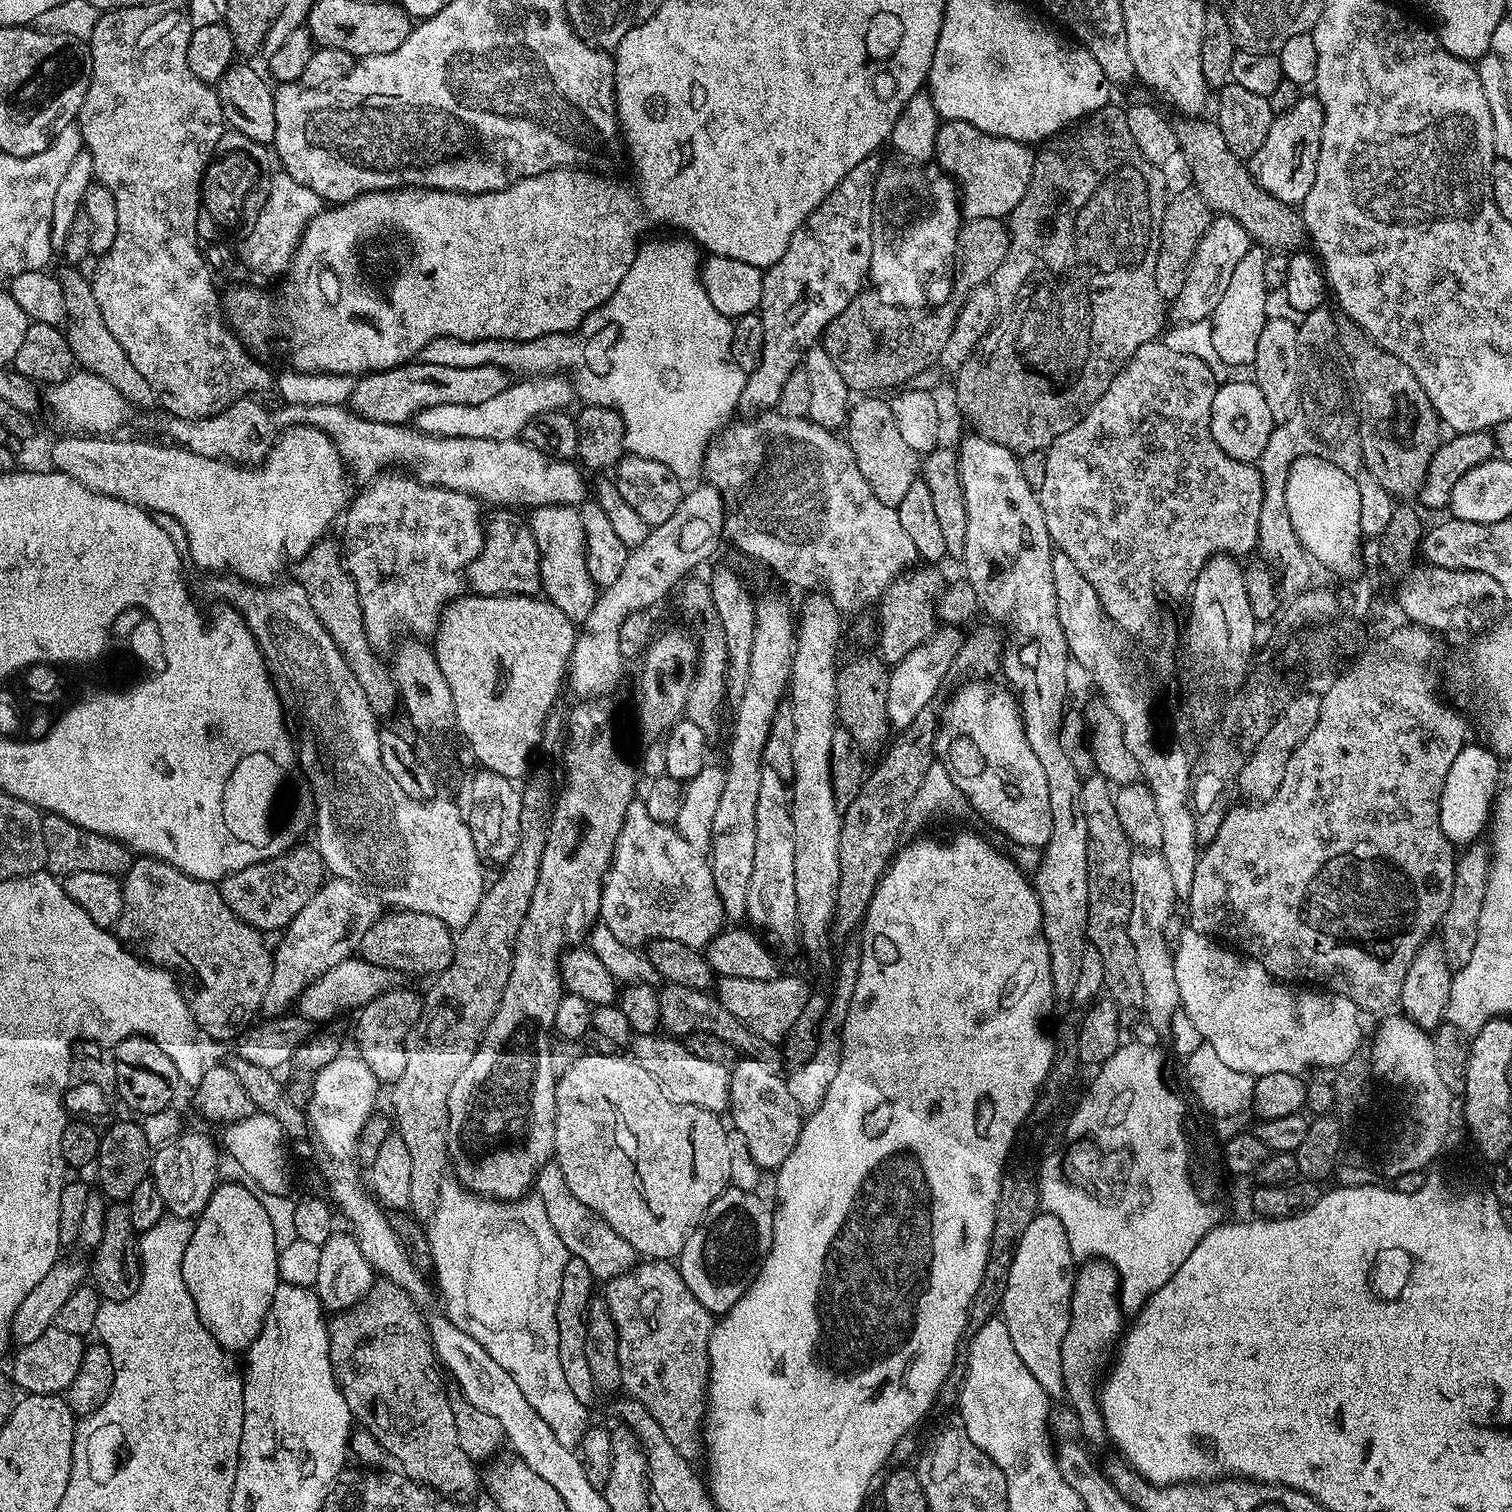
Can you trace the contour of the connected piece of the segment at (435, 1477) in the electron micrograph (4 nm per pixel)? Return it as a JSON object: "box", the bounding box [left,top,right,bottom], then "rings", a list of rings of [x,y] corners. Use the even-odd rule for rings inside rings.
{"box":[328,1279,478,1498],"rings":[[[381,1279],[379,1282],[373,1283],[363,1303],[331,1317],[328,1324],[328,1341],[330,1342],[330,1354],[328,1357],[336,1373],[336,1383],[340,1385],[348,1397],[348,1409],[359,1419],[361,1416],[369,1424],[365,1425],[370,1429],[372,1437],[375,1438],[389,1457],[393,1456],[400,1463],[398,1465],[399,1471],[411,1480],[416,1481],[416,1483],[425,1485],[431,1488],[432,1491],[440,1493],[441,1496],[464,1498],[467,1497],[464,1496],[467,1492],[472,1492],[476,1488],[476,1470],[478,1468],[458,1444],[458,1428],[455,1425],[454,1410],[451,1408],[449,1393],[444,1393],[444,1380],[440,1377],[442,1368],[436,1359],[436,1350],[432,1346],[432,1340],[428,1336],[428,1325],[425,1317],[423,1315],[420,1317],[420,1312],[416,1309],[416,1304],[412,1300],[415,1299],[409,1292],[402,1290],[397,1284],[391,1284],[389,1280]]]}

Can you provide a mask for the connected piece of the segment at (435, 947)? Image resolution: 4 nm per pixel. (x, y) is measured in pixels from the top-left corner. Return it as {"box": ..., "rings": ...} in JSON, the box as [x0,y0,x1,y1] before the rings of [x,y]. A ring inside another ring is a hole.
{"box":[358,910,453,974],"rings":[[[388,910],[363,935],[358,952],[371,964],[383,964],[392,970],[408,968],[425,960],[432,974],[436,974],[451,962],[453,943],[453,929],[447,928],[442,918],[414,910]]]}

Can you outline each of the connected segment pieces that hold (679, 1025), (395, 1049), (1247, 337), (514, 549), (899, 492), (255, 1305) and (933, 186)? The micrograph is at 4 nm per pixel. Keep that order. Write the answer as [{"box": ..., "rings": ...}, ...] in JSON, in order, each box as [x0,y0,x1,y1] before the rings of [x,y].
[{"box":[659,983,781,1066],"rings":[[[665,983],[663,987],[659,989],[660,1023],[665,1033],[676,1038],[683,1038],[695,1032],[715,1034],[741,1057],[773,1066],[781,1063],[781,1049],[773,1041],[762,1038],[762,1034],[754,1034],[754,1030],[750,1030],[742,1021],[734,1018],[734,1014],[730,1014],[730,1010],[726,1010],[726,1006],[722,1006],[715,995],[699,988],[687,988],[677,984]]]},{"box":[356,986,424,1086],"rings":[[[393,986],[359,1009],[356,1020],[356,1048],[361,1060],[370,1066],[370,1070],[381,1085],[391,1086],[406,1070],[406,1038],[418,1022],[420,1011],[424,1008],[421,993],[411,992],[408,988]]]},{"box":[1210,246,1270,368],"rings":[[[1250,246],[1246,255],[1238,261],[1238,267],[1226,285],[1222,294],[1222,302],[1212,311],[1210,317],[1210,335],[1214,342],[1214,354],[1221,365],[1229,364],[1232,368],[1240,368],[1243,364],[1251,365],[1256,358],[1258,338],[1262,334],[1262,326],[1270,314],[1266,310],[1266,298],[1269,290],[1265,281],[1265,265],[1267,255],[1265,249]]]},{"box":[466,510,541,596],"rings":[[[496,510],[493,512],[496,513],[493,516],[489,515],[486,520],[482,550],[478,554],[478,558],[474,558],[474,562],[470,562],[468,567],[466,573],[467,587],[478,596],[536,596],[541,591],[540,555],[531,527],[525,521],[523,524],[512,513],[515,511]]]},{"box":[846,394,922,508],"rings":[[[868,394],[851,405],[846,421],[846,439],[854,454],[854,462],[858,462],[858,470],[862,470],[862,478],[874,490],[874,498],[878,502],[886,502],[886,506],[899,508],[902,497],[910,490],[912,483],[922,472],[921,453],[910,450],[910,446],[902,438],[898,430],[898,422],[894,422],[894,410],[887,399],[876,394]]]},{"box":[182,1183,282,1354],"rings":[[[218,1183],[208,1204],[195,1218],[192,1237],[182,1254],[182,1278],[190,1298],[194,1298],[202,1326],[233,1354],[243,1353],[258,1338],[274,1290],[282,1282],[270,1214],[263,1199],[248,1188]]]},{"box":[868,167,962,310],"rings":[[[885,167],[876,178],[872,203],[872,249],[868,280],[874,291],[886,303],[897,304],[899,308],[920,310],[933,302],[943,301],[947,297],[944,295],[947,294],[948,288],[950,292],[950,277],[953,275],[954,261],[958,256],[962,209],[953,177],[945,174],[939,167],[900,167],[904,168]]]}]

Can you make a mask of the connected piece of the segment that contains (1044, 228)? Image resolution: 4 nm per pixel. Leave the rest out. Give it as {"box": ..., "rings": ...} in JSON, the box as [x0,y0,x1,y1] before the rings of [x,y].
{"box":[956,106,1166,454],"rings":[[[1105,106],[1097,112],[1077,120],[1075,124],[1056,133],[1043,145],[1041,152],[1035,153],[1032,161],[1032,177],[1026,194],[1022,194],[1022,202],[1014,206],[1011,216],[1007,217],[1008,252],[998,270],[992,276],[991,283],[998,294],[1000,311],[992,328],[985,334],[972,357],[965,360],[956,371],[956,404],[960,412],[972,423],[971,431],[977,436],[984,436],[990,442],[998,442],[998,446],[1006,446],[1006,450],[1023,454],[1026,452],[1044,452],[1066,430],[1079,424],[1092,408],[1110,390],[1114,378],[1134,358],[1138,348],[1157,339],[1165,331],[1166,301],[1158,294],[1158,282],[1154,278],[1154,266],[1158,262],[1160,249],[1160,227],[1162,214],[1166,207],[1164,196],[1164,176],[1159,167],[1151,164],[1138,150],[1134,136],[1130,134],[1130,122],[1127,111],[1122,107]]]}

